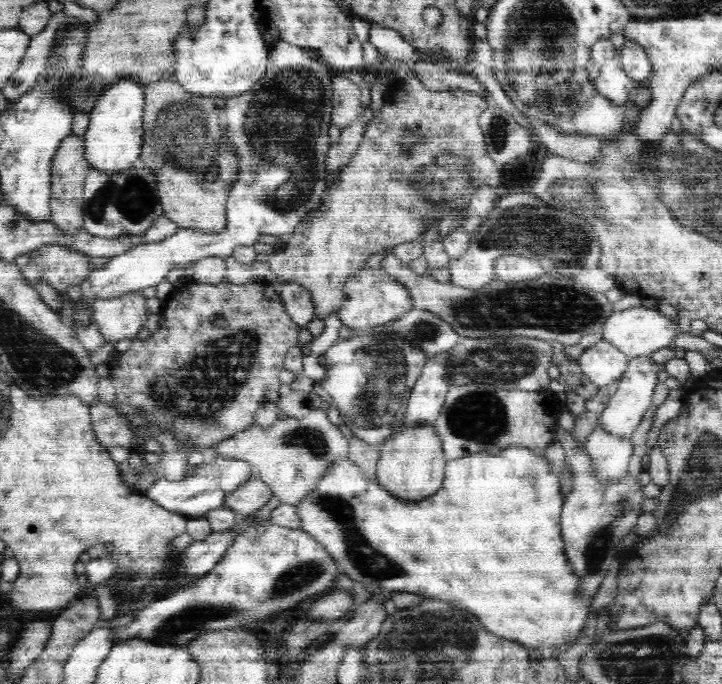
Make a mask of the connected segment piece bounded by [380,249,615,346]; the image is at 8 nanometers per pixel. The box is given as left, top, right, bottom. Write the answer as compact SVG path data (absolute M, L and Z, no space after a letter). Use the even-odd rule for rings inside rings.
M392 249L382 250L380 254L384 255L381 270L408 289L413 308L438 315L462 338L525 336L570 346L578 344L584 334L601 332L608 316L615 312L613 303L606 298L605 293L590 290L573 277L544 273L537 279L520 282L504 282L492 278L486 286L472 291L470 288L436 281L433 276L417 275L396 258Z

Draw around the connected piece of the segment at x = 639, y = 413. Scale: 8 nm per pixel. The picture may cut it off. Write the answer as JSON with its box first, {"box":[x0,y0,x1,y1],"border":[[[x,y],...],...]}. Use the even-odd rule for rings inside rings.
{"box":[597,355,660,440],"border":[[[649,355],[629,359],[626,372],[619,380],[616,392],[611,396],[608,406],[605,406],[598,416],[597,428],[612,433],[612,436],[624,437],[624,440],[631,437],[652,405],[652,392],[658,384],[658,372],[660,372],[660,365]]]}

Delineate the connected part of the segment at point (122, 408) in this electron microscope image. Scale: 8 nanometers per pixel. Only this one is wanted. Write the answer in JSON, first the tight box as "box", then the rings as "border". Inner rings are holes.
{"box":[110,280,302,450],"border":[[[224,280],[186,285],[164,308],[166,326],[152,333],[148,340],[134,340],[131,347],[120,354],[118,366],[110,370],[118,411],[144,432],[146,422],[134,416],[136,410],[142,408],[158,427],[172,431],[177,440],[195,444],[199,450],[227,441],[254,425],[254,414],[266,402],[268,390],[279,390],[278,374],[284,370],[284,357],[290,348],[299,346],[298,334],[302,330],[290,317],[285,306],[272,300],[269,287],[260,282],[237,285]],[[214,315],[228,318],[230,326],[224,330],[211,326],[208,320]]]}

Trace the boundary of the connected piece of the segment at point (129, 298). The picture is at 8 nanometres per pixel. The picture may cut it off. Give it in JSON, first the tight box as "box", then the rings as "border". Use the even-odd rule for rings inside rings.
{"box":[93,292,146,342],"border":[[[142,292],[124,294],[120,298],[100,298],[94,302],[93,321],[105,342],[132,339],[146,326],[146,297]]]}

